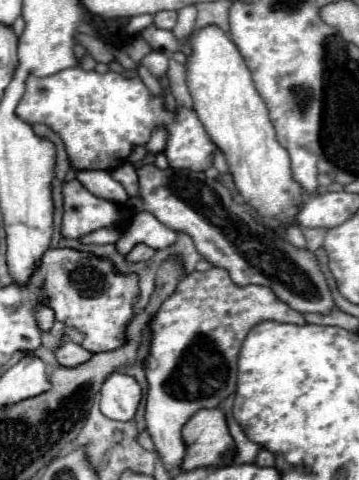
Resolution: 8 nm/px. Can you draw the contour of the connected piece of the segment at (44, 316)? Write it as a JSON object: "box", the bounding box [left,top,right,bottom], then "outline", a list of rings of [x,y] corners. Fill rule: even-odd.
{"box":[36,304,54,330],"outline":[[[44,304],[38,306],[38,312],[36,312],[36,322],[42,330],[50,330],[52,324],[54,324],[54,312],[50,312],[50,308],[46,308]]]}

